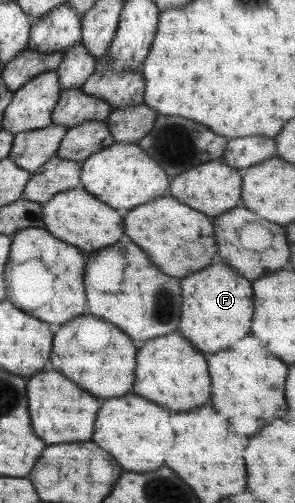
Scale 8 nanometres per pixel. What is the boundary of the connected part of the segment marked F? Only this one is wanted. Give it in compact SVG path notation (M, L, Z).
M216 263L208 265L202 271L190 273L180 281L180 287L182 287L180 331L202 353L212 353L230 347L232 343L236 343L236 339L242 339L250 331L250 317L254 313L252 287L248 279L238 277L228 265Z

